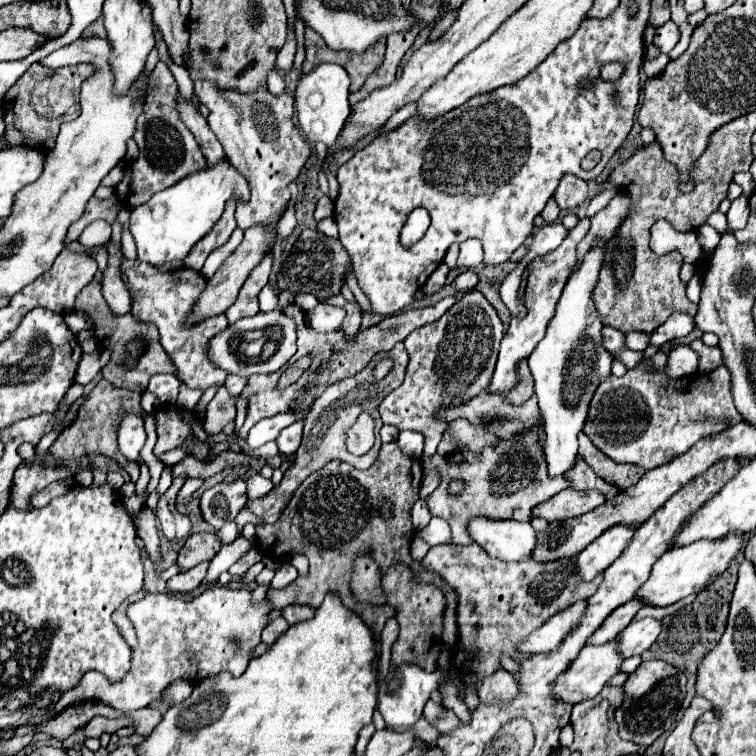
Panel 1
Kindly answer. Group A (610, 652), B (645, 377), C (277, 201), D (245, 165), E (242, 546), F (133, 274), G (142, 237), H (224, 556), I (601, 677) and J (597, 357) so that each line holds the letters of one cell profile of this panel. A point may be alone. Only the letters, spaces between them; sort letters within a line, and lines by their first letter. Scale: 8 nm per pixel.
A I
B
C D
E H
F
G
J

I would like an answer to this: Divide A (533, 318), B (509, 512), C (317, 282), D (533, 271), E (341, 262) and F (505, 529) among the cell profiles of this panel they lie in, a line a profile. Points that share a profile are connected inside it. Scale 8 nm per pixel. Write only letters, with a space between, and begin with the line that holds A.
A D
B
C E
F

